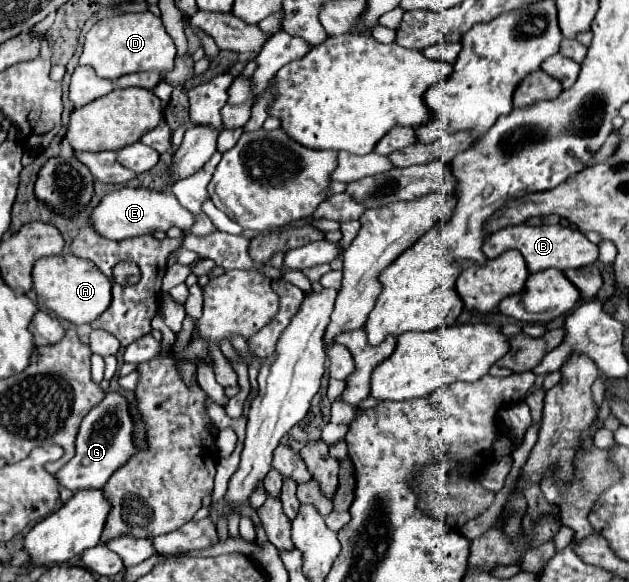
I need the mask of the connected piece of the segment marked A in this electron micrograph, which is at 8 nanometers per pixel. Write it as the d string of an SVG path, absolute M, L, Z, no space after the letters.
M71 252L37 260L33 268L33 290L41 308L77 326L93 322L101 312L105 312L111 300L109 278L91 260L73 256Z

